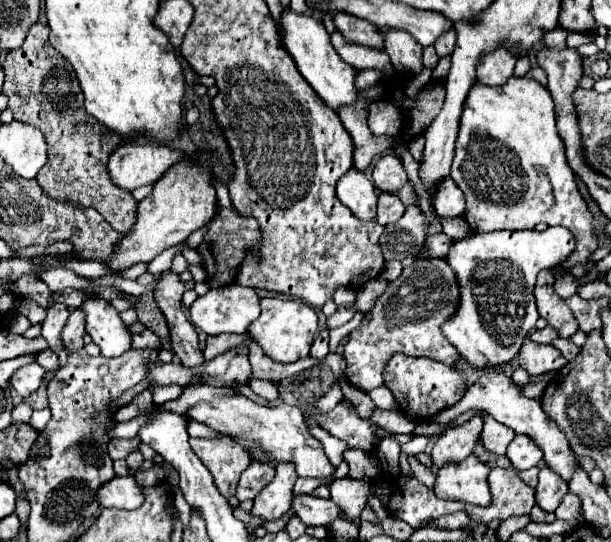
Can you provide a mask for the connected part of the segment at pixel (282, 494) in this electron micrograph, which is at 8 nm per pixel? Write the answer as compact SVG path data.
M278 463L276 477L256 495L252 515L262 517L266 521L280 519L292 505L292 499L294 499L292 487L296 479L298 475L294 469L294 463Z

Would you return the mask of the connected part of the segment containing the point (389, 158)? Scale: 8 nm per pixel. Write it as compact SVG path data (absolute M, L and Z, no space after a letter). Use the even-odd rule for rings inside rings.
M382 155L380 161L374 165L372 183L376 185L376 189L384 193L396 193L398 189L404 187L406 181L408 177L406 177L404 165L394 155Z

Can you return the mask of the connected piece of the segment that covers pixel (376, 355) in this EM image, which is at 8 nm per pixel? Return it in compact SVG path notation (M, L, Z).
M418 259L416 267L420 271L406 271L404 269L398 279L388 283L386 291L378 297L374 307L368 313L364 313L362 323L346 339L346 345L344 345L346 371L344 371L344 375L360 391L370 391L370 389L380 387L384 383L382 371L394 353L402 353L402 355L410 355L410 357L428 357L428 359L436 359L436 361L450 365L450 367L454 367L456 361L460 359L460 353L456 351L456 347L442 333L442 323L448 321L460 305L458 279L456 279L452 267L442 259L428 259L428 261Z

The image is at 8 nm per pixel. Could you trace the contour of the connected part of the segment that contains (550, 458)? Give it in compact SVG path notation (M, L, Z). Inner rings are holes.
M486 369L482 373L482 377L478 379L478 383L472 385L466 391L466 395L454 407L440 411L440 415L434 415L430 419L430 423L446 425L446 423L450 423L452 419L456 419L458 415L462 415L470 409L484 409L488 415L492 415L496 421L512 427L516 433L528 435L542 449L546 467L550 467L558 477L562 477L566 483L570 483L574 471L580 467L580 461L574 457L574 451L570 449L570 443L568 443L566 435L562 435L558 425L552 419L546 417L546 413L542 411L542 407L536 399L522 397L522 391L510 383L510 379L502 373L502 369ZM470 393L480 393L480 395L470 395Z

